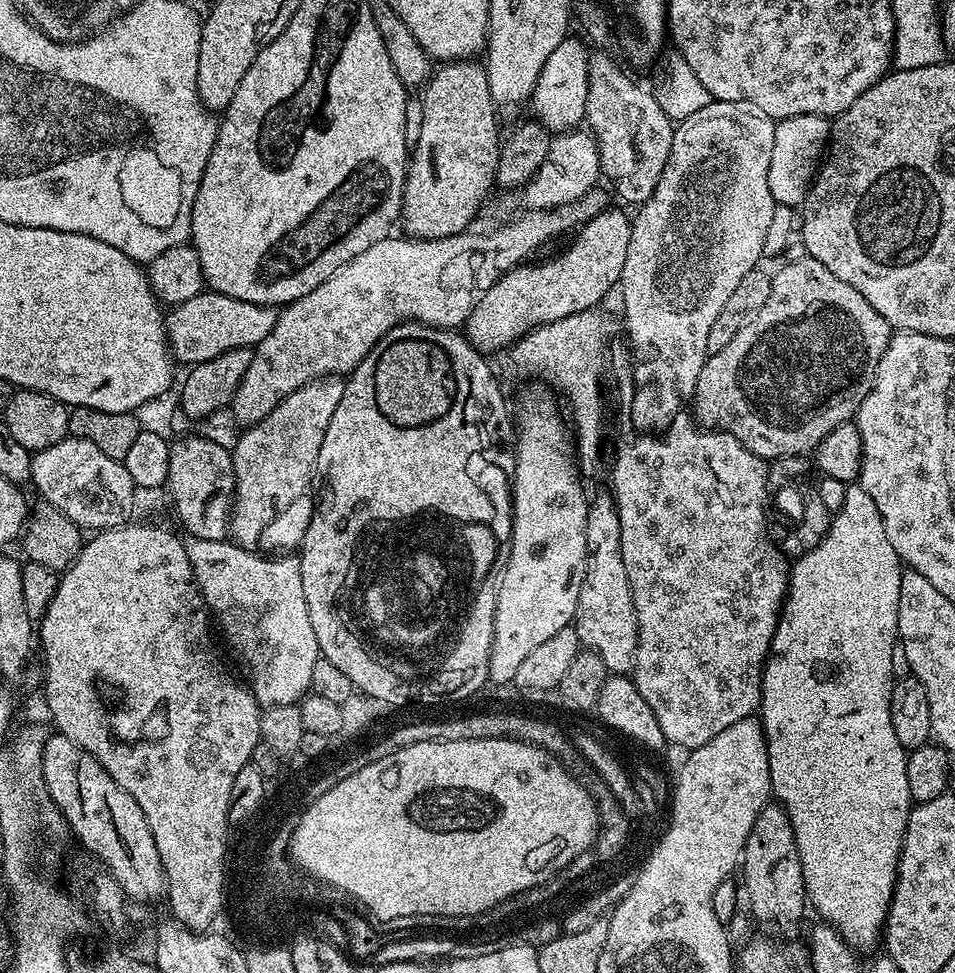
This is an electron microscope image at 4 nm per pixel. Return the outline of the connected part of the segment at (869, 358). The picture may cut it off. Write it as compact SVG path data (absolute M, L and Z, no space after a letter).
M807 255L801 261L784 262L781 265L771 277L770 298L766 298L766 306L762 306L762 310L758 310L758 314L754 314L754 318L750 318L750 322L746 322L746 326L742 326L742 330L738 330L738 334L730 338L727 346L722 346L722 350L709 355L702 366L702 374L698 374L698 386L694 397L695 419L705 429L729 432L731 436L738 438L738 442L746 450L750 450L756 456L763 456L768 462L778 456L803 457L806 452L811 453L822 442L822 438L826 438L826 434L834 430L834 426L847 424L855 417L866 394L872 389L878 362L894 335L894 329L886 322L886 318L882 318L882 314L878 314L878 310L874 310L874 306L870 306L870 302L866 302L866 298L862 298L862 294L858 294L854 286L842 282L842 278L836 277L835 274L830 274L830 270L826 270L826 266L822 266L822 262L818 262L813 256Z

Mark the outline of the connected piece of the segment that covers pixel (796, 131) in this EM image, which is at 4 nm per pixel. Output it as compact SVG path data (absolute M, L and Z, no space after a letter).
M795 116L779 121L774 130L774 155L770 157L770 194L777 205L803 205L808 190L818 171L818 165L826 152L830 135L830 120L827 116Z

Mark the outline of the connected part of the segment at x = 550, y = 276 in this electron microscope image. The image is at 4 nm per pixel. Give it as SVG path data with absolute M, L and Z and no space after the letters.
M609 206L582 225L575 233L576 241L561 256L556 256L553 260L544 260L541 264L521 262L516 268L510 269L501 280L494 282L494 286L479 293L476 305L468 316L466 325L468 341L479 352L485 354L496 352L499 348L508 350L533 328L558 322L558 318L570 318L570 314L578 314L582 310L597 307L601 303L599 300L620 283L622 266L626 266L626 254L630 250L631 233L632 222L629 213L619 212L615 206Z

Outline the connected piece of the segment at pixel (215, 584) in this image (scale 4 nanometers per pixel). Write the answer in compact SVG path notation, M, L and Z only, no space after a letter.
M196 537L185 548L204 603L246 672L257 704L262 708L296 704L310 690L311 671L320 658L303 597L299 555L265 556L227 539Z

